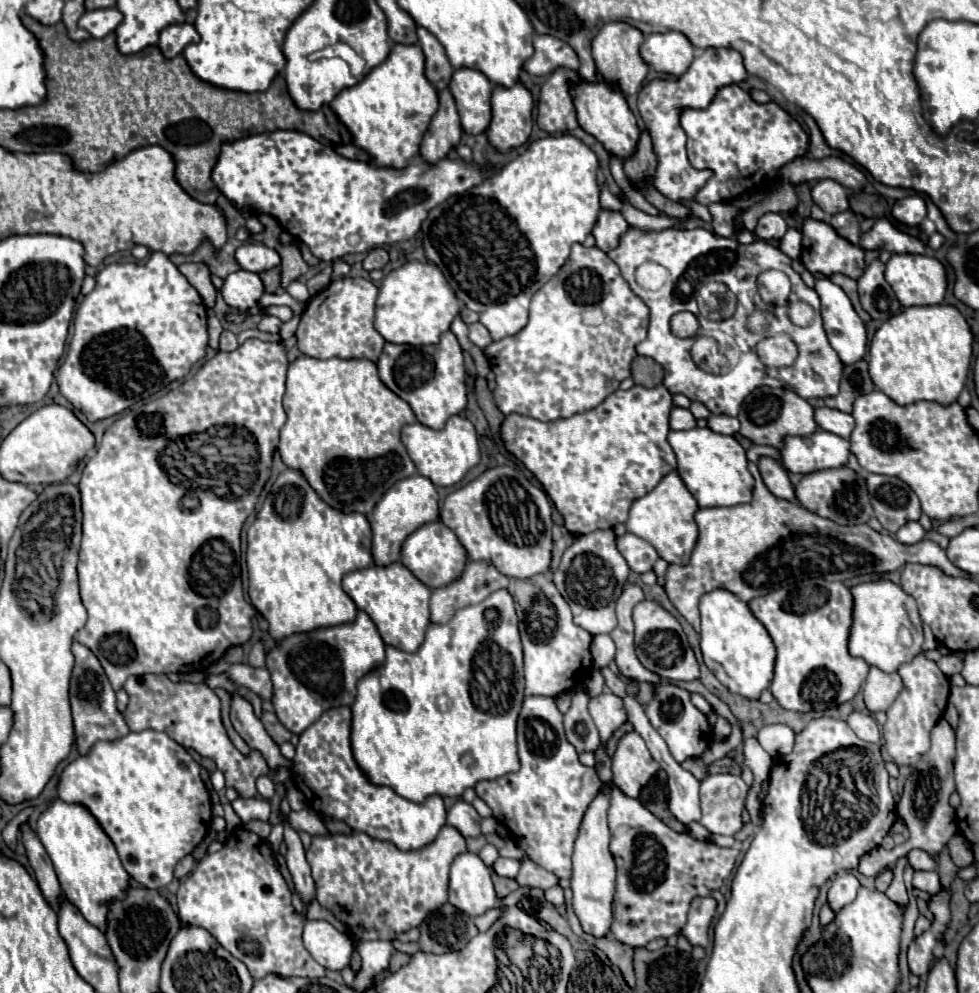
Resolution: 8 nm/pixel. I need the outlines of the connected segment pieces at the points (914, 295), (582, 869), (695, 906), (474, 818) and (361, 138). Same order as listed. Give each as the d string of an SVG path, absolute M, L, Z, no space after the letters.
M892 254L886 262L884 278L896 292L896 298L904 308L908 306L926 306L926 304L942 304L946 292L946 272L944 266L926 254Z
M604 788L590 808L586 810L586 816L580 826L580 834L574 844L572 854L572 908L580 920L580 926L586 934L592 934L594 938L602 938L610 934L610 922L612 922L612 902L614 902L614 882L616 882L616 866L610 854L610 830L608 830L608 788Z
M712 896L696 898L692 900L690 912L688 912L688 922L682 928L682 934L688 938L690 944L694 946L706 946L708 944L708 928L716 912L716 900Z
M458 800L450 810L448 810L448 820L446 824L454 826L456 830L460 830L466 838L468 836L480 836L480 822L482 818L478 816L478 812L474 810L472 804Z
M394 44L388 58L380 66L372 68L362 82L358 82L352 88L344 88L330 102L330 108L350 130L350 134L354 136L354 144L366 150L374 158L374 164L404 168L410 158L418 156L422 136L428 130L428 124L438 110L438 92L436 88L432 88L432 84L428 84L428 78L424 76L424 54L420 52L420 46Z

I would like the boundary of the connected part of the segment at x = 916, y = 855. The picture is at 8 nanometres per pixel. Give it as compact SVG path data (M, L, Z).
M910 850L908 862L914 870L934 870L936 868L936 860L930 854L926 854L924 850Z

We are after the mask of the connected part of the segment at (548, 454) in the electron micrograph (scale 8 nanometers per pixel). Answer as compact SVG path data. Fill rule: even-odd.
M660 384L660 386L654 386L654 388L646 388L646 386L634 386L630 390L616 390L612 392L612 396L608 396L608 400L604 400L600 406L588 410L588 412L580 412L576 416L570 416L570 418L564 418L564 420L554 420L554 422L540 422L540 420L532 420L528 416L520 416L520 414L510 414L506 416L504 424L502 424L502 440L508 448L508 452L512 452L518 460L524 462L524 466L540 480L544 492L550 496L550 500L554 502L556 510L562 514L564 518L564 526L568 528L568 532L572 534L590 534L598 528L614 528L616 524L624 524L628 520L628 510L632 506L632 502L636 498L642 498L644 494L648 494L668 472L676 470L676 456L674 456L674 450L670 448L666 436L670 432L670 426L668 426L668 416L670 416L670 410L672 410L672 394Z

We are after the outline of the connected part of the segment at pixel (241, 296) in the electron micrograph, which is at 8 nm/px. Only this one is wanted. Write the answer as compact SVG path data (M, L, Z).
M236 270L224 278L220 294L228 306L244 312L258 304L260 296L264 294L264 284L260 276L254 272Z

